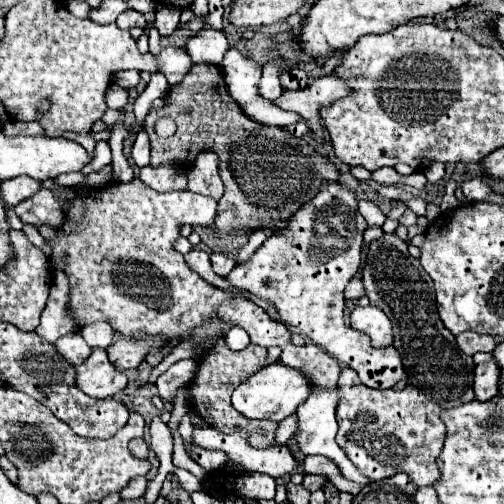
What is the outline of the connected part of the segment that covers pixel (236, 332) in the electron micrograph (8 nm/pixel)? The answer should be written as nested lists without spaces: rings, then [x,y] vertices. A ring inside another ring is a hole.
[[[236,326],[236,328],[230,328],[226,332],[226,344],[228,344],[230,350],[242,350],[242,348],[246,348],[250,344],[250,338],[248,338],[246,330]]]

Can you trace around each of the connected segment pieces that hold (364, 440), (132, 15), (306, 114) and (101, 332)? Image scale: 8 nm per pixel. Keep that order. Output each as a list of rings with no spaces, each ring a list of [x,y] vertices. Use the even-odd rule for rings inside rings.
[[[348,367],[340,371],[337,385],[340,388],[340,400],[336,410],[336,442],[362,476],[366,476],[370,482],[376,482],[404,472],[410,476],[416,488],[430,486],[434,480],[438,480],[440,472],[436,458],[446,436],[446,428],[440,420],[440,406],[412,386],[402,390],[366,388],[358,374]]]
[[[126,10],[126,12],[116,20],[116,24],[118,24],[120,28],[132,28],[132,26],[144,28],[144,26],[146,26],[146,18],[144,18],[144,14],[138,12],[138,10]]]
[[[336,72],[330,74],[322,74],[320,78],[316,78],[312,82],[312,86],[304,88],[304,90],[296,90],[296,92],[282,92],[282,96],[276,102],[276,106],[280,106],[282,110],[292,110],[296,114],[300,114],[304,118],[304,122],[308,124],[310,132],[322,140],[322,124],[320,124],[320,110],[328,108],[332,102],[336,102],[338,98],[344,98],[352,94],[352,88],[348,88],[348,82],[338,76]]]
[[[106,322],[90,324],[80,330],[82,338],[92,346],[92,348],[108,348],[112,344],[112,334],[114,330]]]

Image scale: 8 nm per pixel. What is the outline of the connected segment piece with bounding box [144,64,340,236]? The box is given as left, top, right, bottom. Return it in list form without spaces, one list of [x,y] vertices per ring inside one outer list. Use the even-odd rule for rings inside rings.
[[[194,64],[190,72],[184,76],[184,80],[176,86],[172,86],[166,94],[166,106],[160,110],[154,110],[146,116],[144,128],[150,136],[152,144],[152,158],[150,166],[162,166],[162,164],[178,164],[180,168],[190,168],[192,162],[200,152],[214,152],[220,158],[218,170],[222,176],[222,182],[226,186],[224,196],[218,202],[218,216],[216,216],[216,226],[214,230],[220,236],[236,236],[240,234],[252,234],[260,228],[270,228],[272,234],[284,232],[284,224],[292,220],[292,216],[298,212],[302,204],[308,204],[316,192],[320,192],[320,186],[326,182],[338,182],[340,172],[336,166],[322,154],[318,154],[310,144],[306,144],[302,138],[296,138],[290,134],[286,128],[280,126],[266,126],[260,122],[254,122],[252,118],[244,116],[240,106],[230,100],[222,68],[216,64]],[[184,108],[192,108],[190,114],[182,114]],[[160,118],[172,118],[176,122],[176,132],[168,138],[160,138],[154,130],[156,122]]]

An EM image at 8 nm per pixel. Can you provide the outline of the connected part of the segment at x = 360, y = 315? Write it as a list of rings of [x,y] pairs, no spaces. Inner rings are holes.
[[[356,306],[350,314],[350,324],[360,332],[368,332],[372,346],[392,344],[392,322],[376,306]]]

